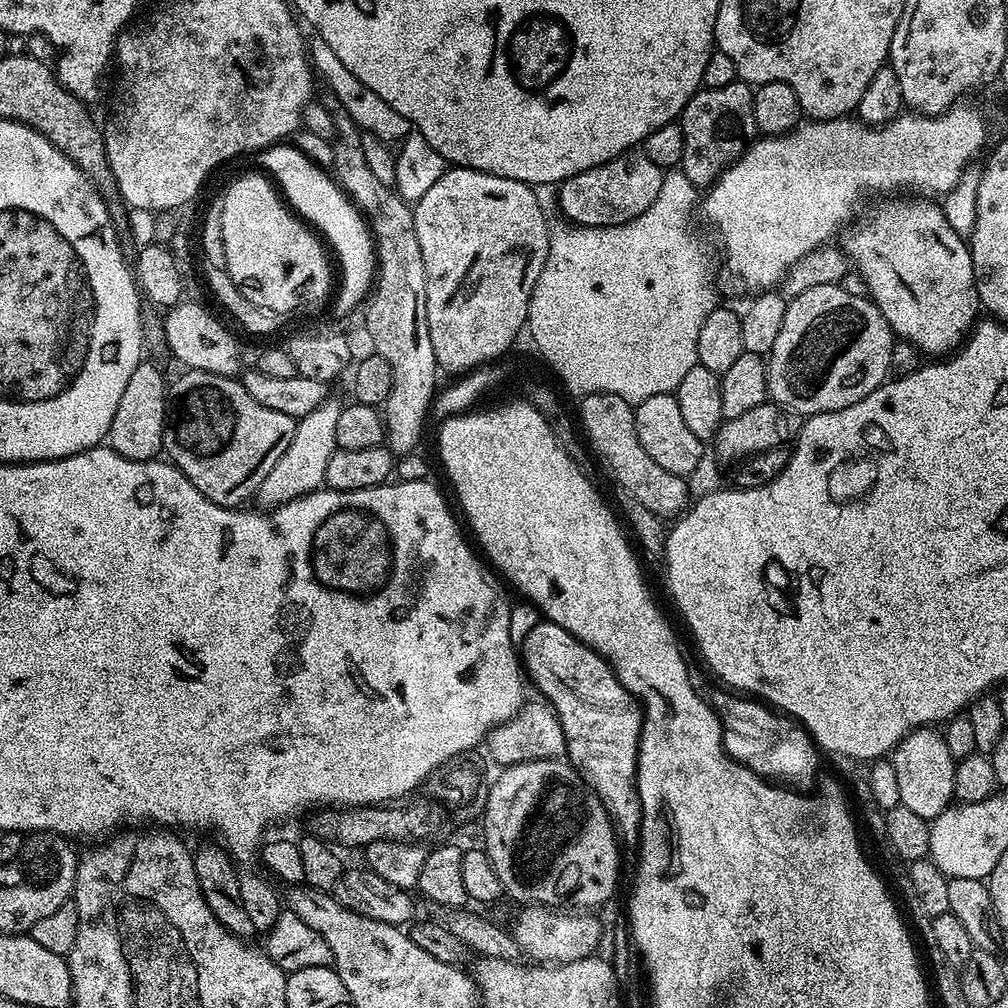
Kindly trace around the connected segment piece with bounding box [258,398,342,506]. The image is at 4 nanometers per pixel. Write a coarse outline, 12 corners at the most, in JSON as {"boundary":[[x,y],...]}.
{"boundary":[[341,401],[296,421],[258,500],[279,506],[324,484]]}

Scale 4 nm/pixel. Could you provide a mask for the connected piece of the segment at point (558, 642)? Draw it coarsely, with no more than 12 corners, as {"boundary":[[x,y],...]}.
{"boundary":[[540,618],[522,668],[621,845],[640,843],[642,708],[605,660]]}

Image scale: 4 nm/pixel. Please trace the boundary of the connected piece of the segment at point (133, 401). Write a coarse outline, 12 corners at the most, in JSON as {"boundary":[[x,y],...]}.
{"boundary":[[156,364],[134,366],[106,437],[131,460],[164,446],[168,384]]}

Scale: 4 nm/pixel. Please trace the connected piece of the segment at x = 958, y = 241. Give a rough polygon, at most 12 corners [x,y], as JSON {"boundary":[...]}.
{"boundary":[[881,199],[842,251],[893,333],[940,358],[982,312],[935,199]]}

